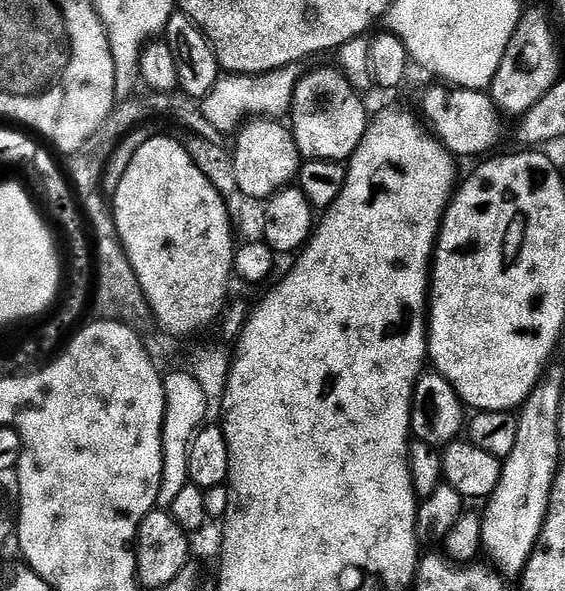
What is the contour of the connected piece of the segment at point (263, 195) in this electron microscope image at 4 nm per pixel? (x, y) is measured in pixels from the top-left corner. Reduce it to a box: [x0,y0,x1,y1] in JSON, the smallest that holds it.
[233,116,301,199]

